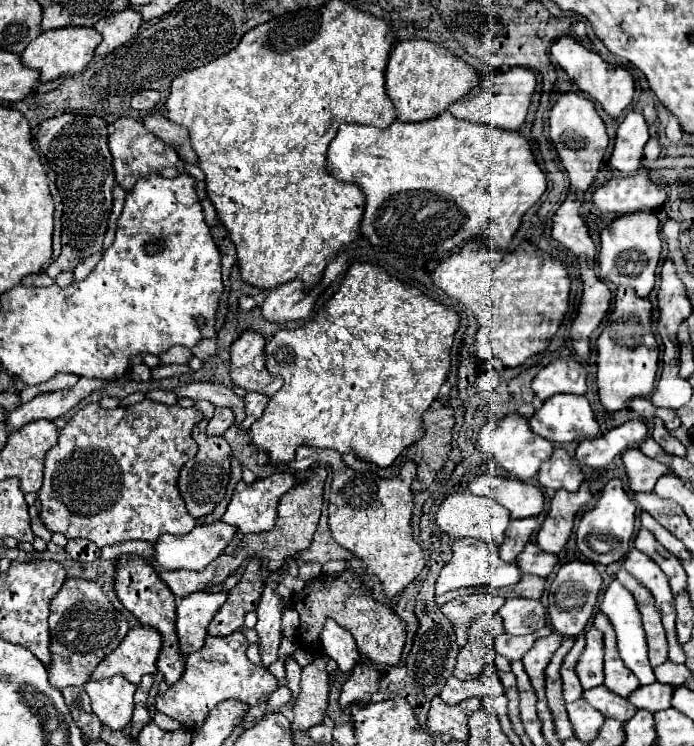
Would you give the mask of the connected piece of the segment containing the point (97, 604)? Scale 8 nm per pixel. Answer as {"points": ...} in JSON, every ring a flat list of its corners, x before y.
{"points":[[67,579,61,591,51,601,51,653,53,663,49,667,49,681,55,689,65,689,69,685,83,687,95,667,115,651,125,639,129,625,123,613,119,613,107,599,103,587,97,581,87,579]]}

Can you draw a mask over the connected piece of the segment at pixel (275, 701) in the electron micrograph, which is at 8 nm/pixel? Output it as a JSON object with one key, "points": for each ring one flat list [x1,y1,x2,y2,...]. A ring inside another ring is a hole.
{"points":[[278,686,270,695,266,708,270,712,277,712,291,700,292,692,288,686]]}

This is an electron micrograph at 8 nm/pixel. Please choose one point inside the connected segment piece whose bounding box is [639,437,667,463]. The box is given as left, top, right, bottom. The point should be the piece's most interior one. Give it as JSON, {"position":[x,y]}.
{"position":[650,448]}

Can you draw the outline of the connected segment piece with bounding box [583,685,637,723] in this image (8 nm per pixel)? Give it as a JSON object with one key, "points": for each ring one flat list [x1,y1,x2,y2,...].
{"points":[[605,685,595,687,591,691,585,691,583,699,587,703,591,703,597,711,601,711,605,717,611,717,611,719,617,719,617,721,623,721,623,723,637,711,637,707,631,705,629,701,625,701,623,697,607,691]]}

